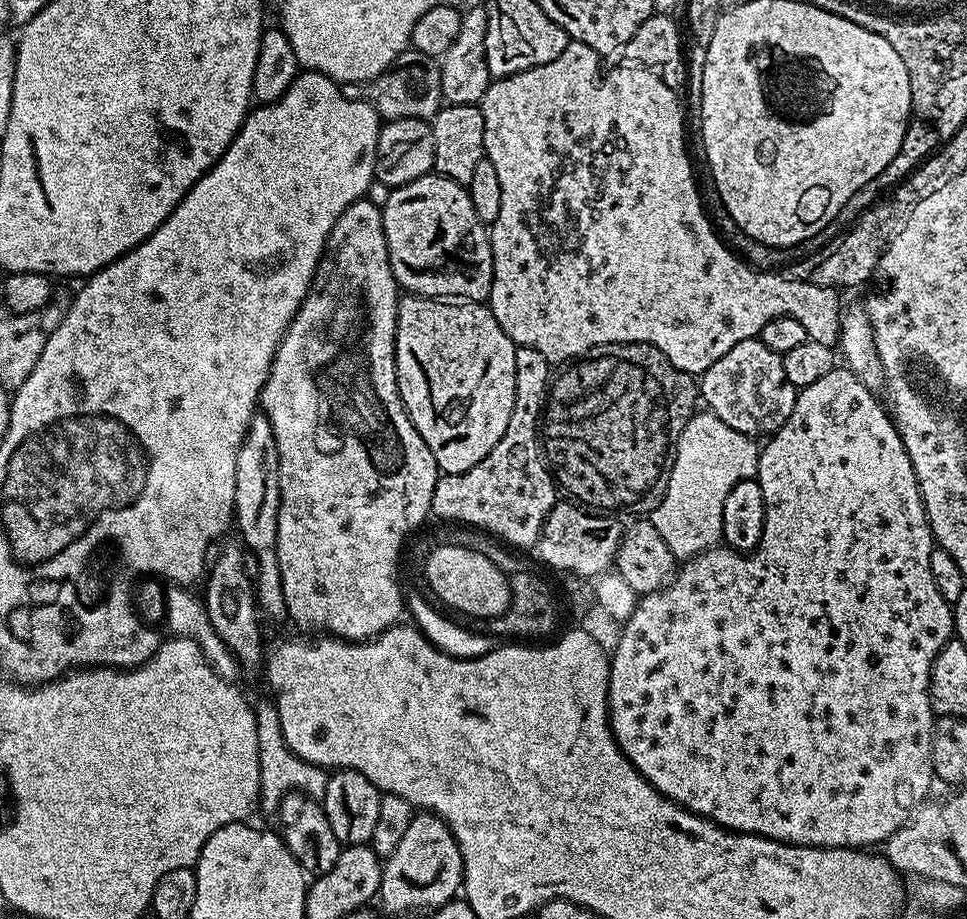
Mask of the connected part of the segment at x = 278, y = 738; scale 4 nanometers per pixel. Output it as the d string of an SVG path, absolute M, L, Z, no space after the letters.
M273 699L256 702L254 709L256 731L258 733L258 762L260 766L260 806L262 810L275 813L281 801L289 792L301 791L314 798L322 798L325 790L320 788L320 776L326 770L316 764L299 759L288 745L282 733L282 722L279 721L278 710Z

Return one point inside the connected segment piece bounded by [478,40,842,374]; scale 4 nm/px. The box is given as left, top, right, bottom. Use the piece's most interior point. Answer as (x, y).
(601, 239)

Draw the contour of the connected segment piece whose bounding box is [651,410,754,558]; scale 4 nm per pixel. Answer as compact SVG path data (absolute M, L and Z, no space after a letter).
M697 411L688 421L686 432L689 437L696 436L696 440L690 441L688 445L685 443L679 449L664 495L668 502L661 504L658 514L651 517L654 530L662 534L662 542L670 546L677 558L697 556L721 543L722 502L726 502L726 494L730 494L732 485L740 480L753 479L754 476L751 467L744 468L748 464L749 437L731 429L712 411Z

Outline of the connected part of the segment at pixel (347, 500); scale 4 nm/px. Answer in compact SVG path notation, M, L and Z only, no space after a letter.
M371 199L356 200L338 218L332 233L328 235L327 259L332 259L332 269L328 277L316 275L312 280L312 290L296 311L296 317L288 323L286 334L278 346L264 388L260 391L259 407L268 417L274 430L274 442L278 442L278 474L280 475L280 509L278 510L278 566L282 570L282 594L286 594L287 619L293 620L308 634L327 634L342 640L363 642L393 627L405 615L405 593L400 588L396 571L400 568L400 551L404 539L423 522L429 519L434 498L434 486L442 473L436 467L430 446L422 442L422 434L410 422L407 410L398 390L396 381L396 315L400 305L398 285L388 257L386 234L384 233L384 213L379 203L371 204Z

